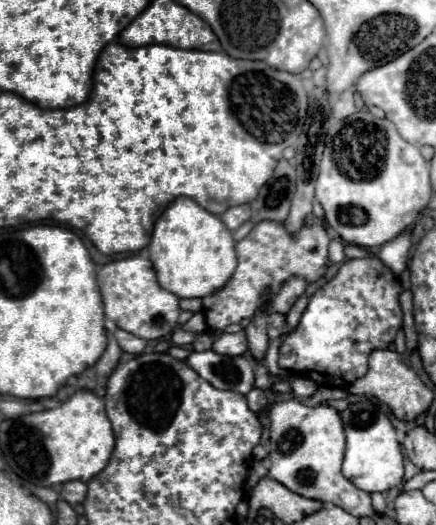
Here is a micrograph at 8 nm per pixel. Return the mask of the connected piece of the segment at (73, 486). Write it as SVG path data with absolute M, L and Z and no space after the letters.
M68 481L62 485L62 491L60 491L60 497L70 503L70 505L78 505L86 499L86 483L82 481Z

